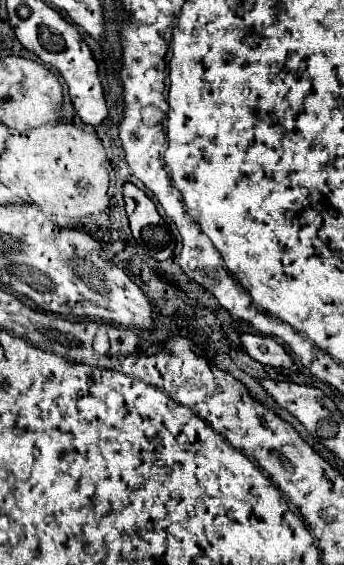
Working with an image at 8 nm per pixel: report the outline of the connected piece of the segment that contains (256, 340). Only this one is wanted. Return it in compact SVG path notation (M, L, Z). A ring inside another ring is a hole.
M243 333L241 335L241 343L243 343L245 351L255 361L259 361L263 365L271 365L271 367L281 367L281 369L297 371L297 365L293 361L293 357L279 343L275 343L271 337Z

